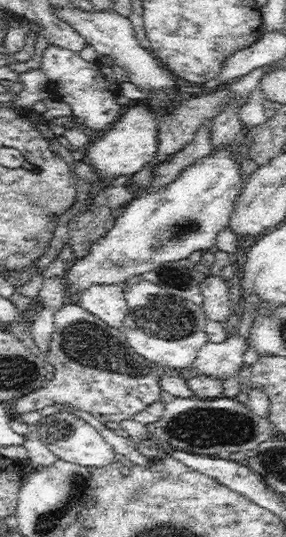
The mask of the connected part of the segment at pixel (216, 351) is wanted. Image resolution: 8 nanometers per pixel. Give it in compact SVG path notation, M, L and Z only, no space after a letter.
M234 333L221 343L207 342L199 348L195 359L184 375L203 373L213 377L227 377L237 374L243 365L242 342Z

